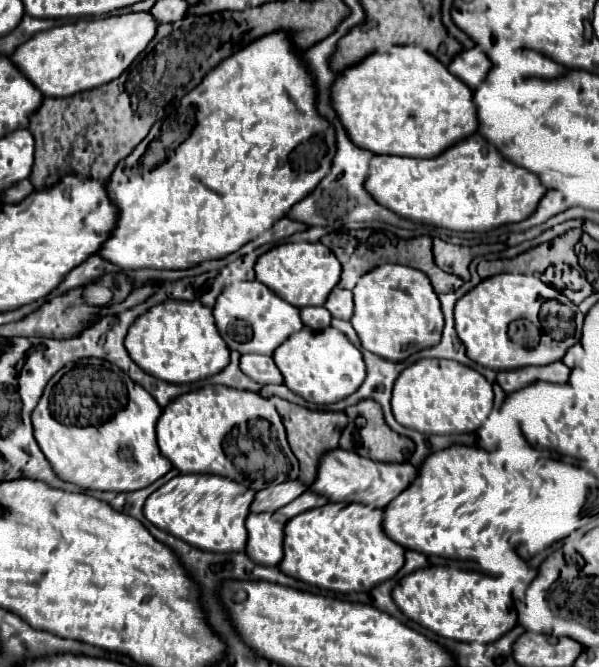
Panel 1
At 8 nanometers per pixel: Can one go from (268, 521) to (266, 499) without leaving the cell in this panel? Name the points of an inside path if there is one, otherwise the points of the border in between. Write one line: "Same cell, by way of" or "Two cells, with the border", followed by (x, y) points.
Two cells, with the border (250, 513), (279, 510), (279, 508), (286, 506), (289, 502), (294, 502), (309, 488)

